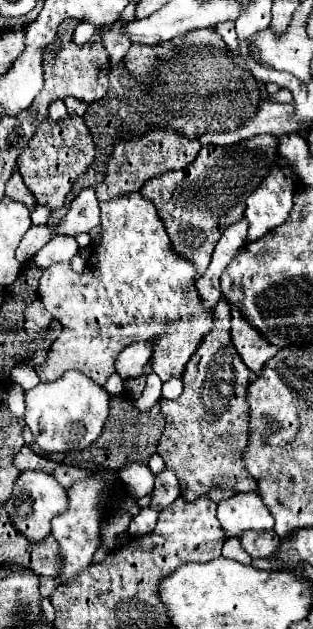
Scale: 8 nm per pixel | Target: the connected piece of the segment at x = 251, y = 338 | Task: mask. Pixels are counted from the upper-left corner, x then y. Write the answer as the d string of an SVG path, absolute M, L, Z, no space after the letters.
M232 307L230 321L232 321L230 335L232 335L232 343L238 351L238 355L248 365L248 369L252 369L258 375L262 371L264 363L278 353L278 347L272 347L264 339L264 335L254 331L254 327L248 323L248 319L244 319L244 315L240 315L240 309Z

